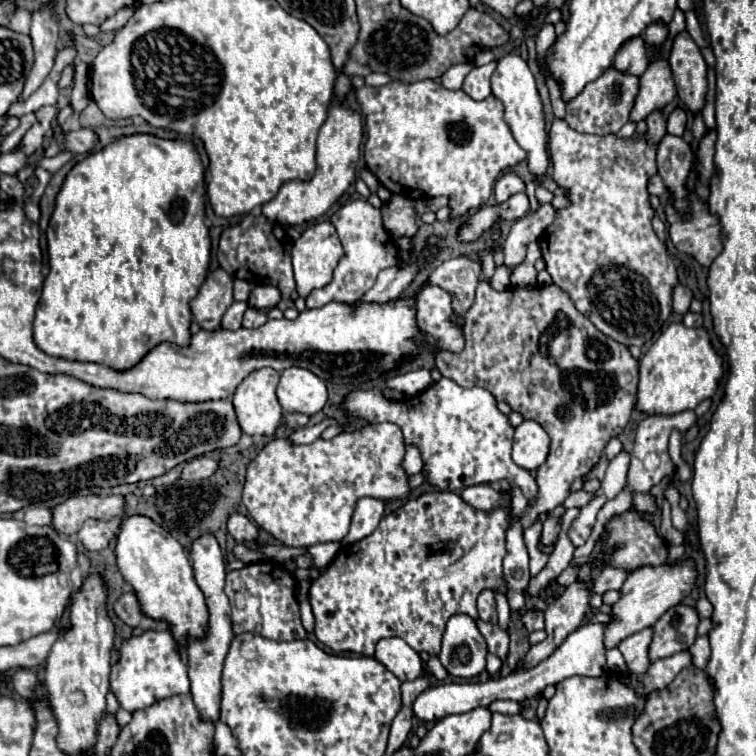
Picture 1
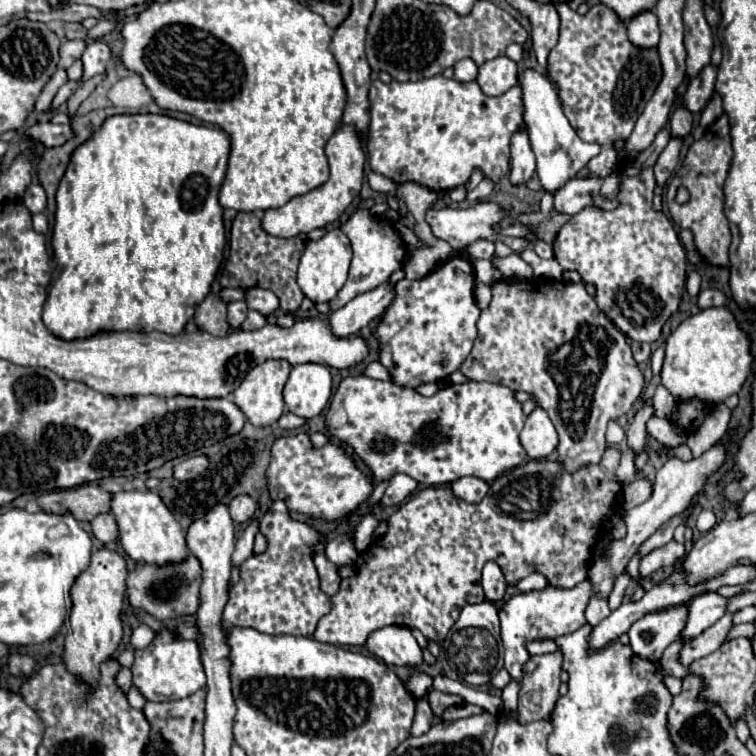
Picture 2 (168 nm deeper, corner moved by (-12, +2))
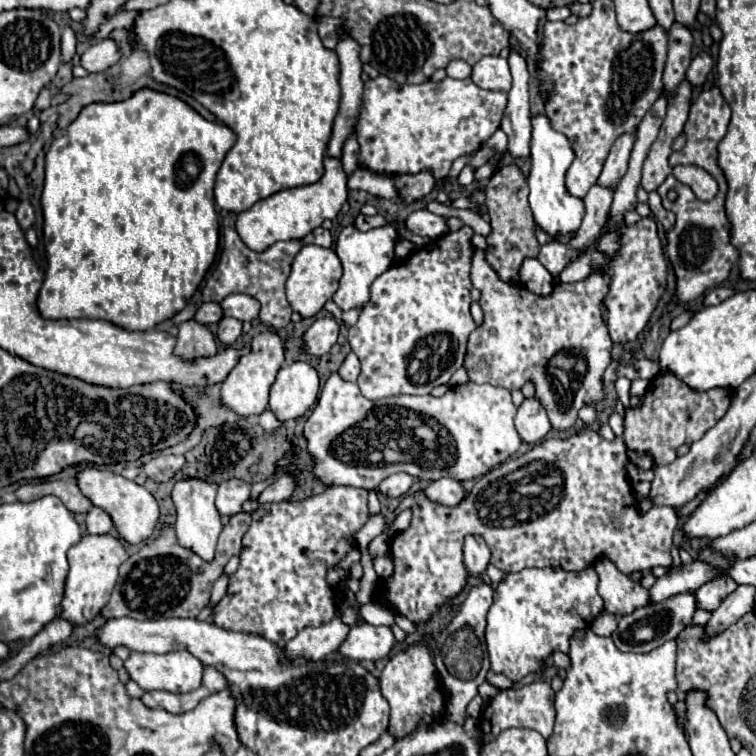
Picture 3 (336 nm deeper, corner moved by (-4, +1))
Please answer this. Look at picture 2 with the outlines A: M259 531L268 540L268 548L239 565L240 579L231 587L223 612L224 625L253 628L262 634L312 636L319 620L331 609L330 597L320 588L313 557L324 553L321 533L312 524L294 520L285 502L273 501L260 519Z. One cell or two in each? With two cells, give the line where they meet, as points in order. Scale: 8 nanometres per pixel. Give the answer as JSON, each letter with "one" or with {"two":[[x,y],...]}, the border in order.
{"A":"one"}

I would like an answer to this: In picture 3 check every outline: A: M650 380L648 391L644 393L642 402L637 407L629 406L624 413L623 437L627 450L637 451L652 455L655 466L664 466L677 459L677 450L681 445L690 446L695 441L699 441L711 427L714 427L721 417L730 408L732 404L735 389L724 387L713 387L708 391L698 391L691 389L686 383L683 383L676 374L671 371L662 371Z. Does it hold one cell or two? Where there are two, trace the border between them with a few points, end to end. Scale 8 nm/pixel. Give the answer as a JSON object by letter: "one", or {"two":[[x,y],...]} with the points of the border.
{"A":"one"}

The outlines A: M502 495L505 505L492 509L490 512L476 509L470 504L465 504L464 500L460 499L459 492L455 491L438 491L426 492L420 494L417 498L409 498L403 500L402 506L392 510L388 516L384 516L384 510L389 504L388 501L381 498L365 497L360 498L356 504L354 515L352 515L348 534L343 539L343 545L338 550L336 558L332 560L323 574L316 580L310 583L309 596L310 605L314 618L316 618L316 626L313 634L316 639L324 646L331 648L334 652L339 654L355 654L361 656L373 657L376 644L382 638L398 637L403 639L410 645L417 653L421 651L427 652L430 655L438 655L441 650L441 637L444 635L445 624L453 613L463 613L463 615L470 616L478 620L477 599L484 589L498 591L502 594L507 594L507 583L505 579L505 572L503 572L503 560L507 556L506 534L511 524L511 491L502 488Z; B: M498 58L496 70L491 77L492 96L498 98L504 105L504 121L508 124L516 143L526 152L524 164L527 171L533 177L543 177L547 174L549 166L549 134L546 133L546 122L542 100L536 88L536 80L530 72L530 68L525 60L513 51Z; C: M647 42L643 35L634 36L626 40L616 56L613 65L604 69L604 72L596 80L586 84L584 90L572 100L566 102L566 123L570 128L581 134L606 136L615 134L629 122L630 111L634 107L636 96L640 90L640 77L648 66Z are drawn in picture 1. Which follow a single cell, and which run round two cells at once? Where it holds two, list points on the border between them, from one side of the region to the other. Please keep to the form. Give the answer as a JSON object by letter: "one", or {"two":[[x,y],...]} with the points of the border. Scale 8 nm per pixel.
{"A":{"two":[[383,515],[368,535],[352,543],[343,543]]},"B":"one","C":{"two":[[612,65],[622,71],[628,71],[638,76]]}}

